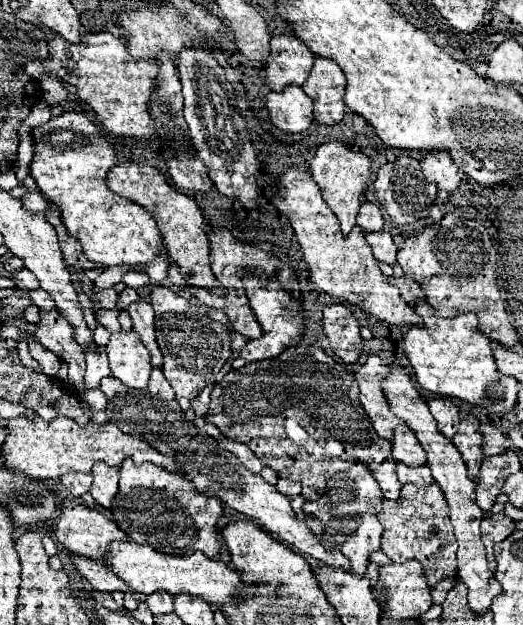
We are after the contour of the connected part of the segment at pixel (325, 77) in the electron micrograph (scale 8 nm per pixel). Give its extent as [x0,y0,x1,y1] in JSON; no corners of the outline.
[302,56,346,124]

